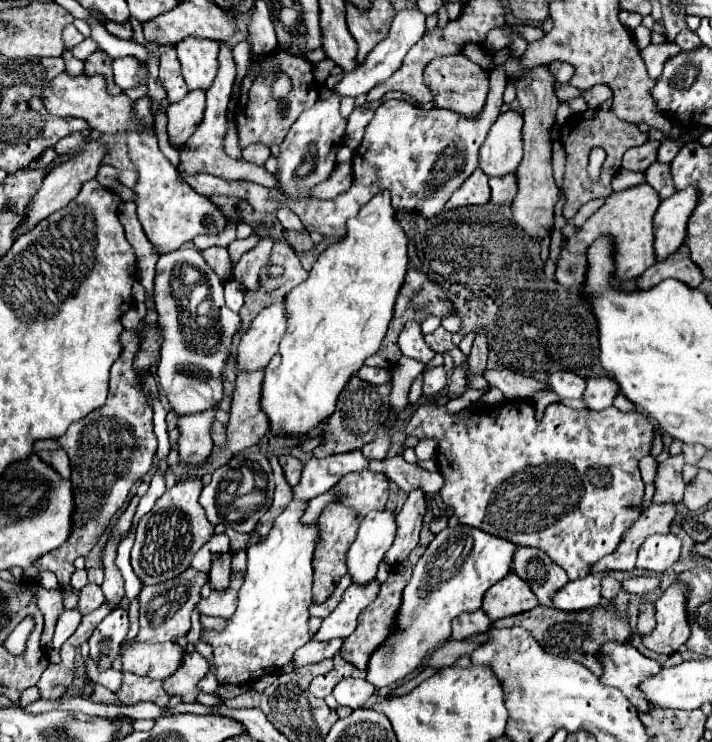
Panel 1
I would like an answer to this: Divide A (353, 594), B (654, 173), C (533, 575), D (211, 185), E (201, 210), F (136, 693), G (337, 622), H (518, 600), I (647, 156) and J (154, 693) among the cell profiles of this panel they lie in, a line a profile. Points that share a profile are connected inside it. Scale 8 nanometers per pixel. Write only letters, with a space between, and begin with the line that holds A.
A G
B
C
D
E
F J
H
I

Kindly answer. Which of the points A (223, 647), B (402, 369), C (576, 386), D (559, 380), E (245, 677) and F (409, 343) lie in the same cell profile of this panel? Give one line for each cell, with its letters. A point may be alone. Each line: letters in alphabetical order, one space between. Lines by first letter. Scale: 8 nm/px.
A E
B
C D
F

